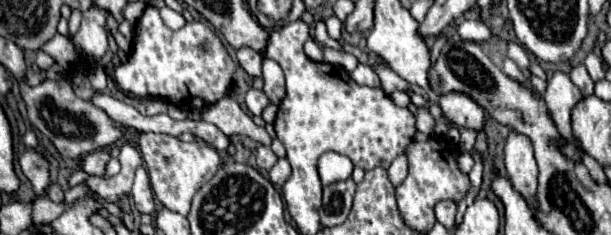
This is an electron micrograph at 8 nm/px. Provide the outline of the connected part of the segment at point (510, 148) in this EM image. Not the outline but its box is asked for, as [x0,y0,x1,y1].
[504,132,538,208]

